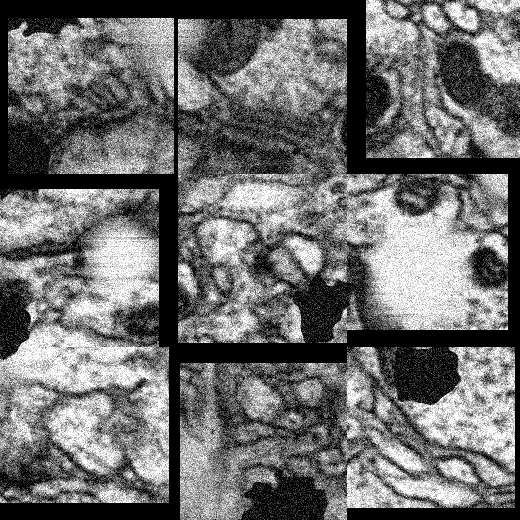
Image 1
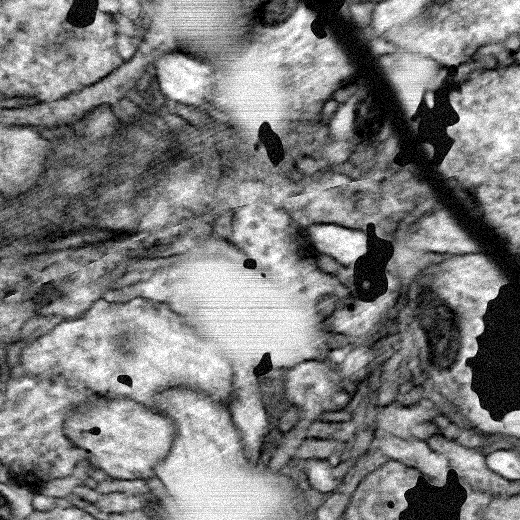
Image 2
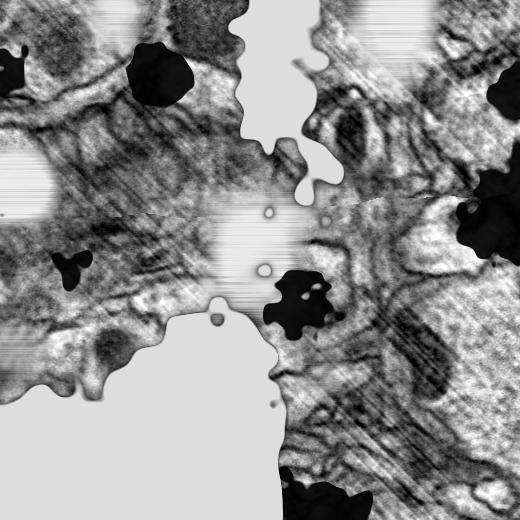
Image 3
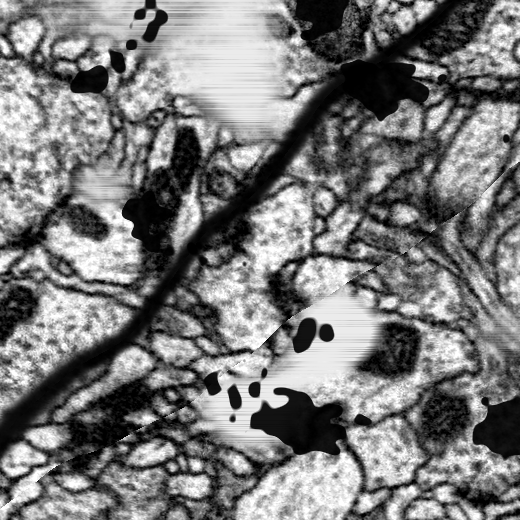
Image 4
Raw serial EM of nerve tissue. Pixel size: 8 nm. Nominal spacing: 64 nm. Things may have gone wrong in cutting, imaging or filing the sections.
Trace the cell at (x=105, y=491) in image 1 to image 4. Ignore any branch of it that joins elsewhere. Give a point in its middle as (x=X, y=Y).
(x=429, y=510)

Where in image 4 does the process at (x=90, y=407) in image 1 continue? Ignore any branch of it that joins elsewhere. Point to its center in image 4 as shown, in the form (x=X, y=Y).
(x=389, y=452)

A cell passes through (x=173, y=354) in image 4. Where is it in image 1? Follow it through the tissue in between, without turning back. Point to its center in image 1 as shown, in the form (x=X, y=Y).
(x=310, y=393)

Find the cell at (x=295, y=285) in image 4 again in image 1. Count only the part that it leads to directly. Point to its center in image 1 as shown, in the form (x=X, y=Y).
(x=117, y=303)

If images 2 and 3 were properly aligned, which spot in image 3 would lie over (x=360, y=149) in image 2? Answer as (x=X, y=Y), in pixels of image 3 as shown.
(x=348, y=160)

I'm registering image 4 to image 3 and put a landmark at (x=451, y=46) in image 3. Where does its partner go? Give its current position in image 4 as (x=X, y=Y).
(x=77, y=47)

